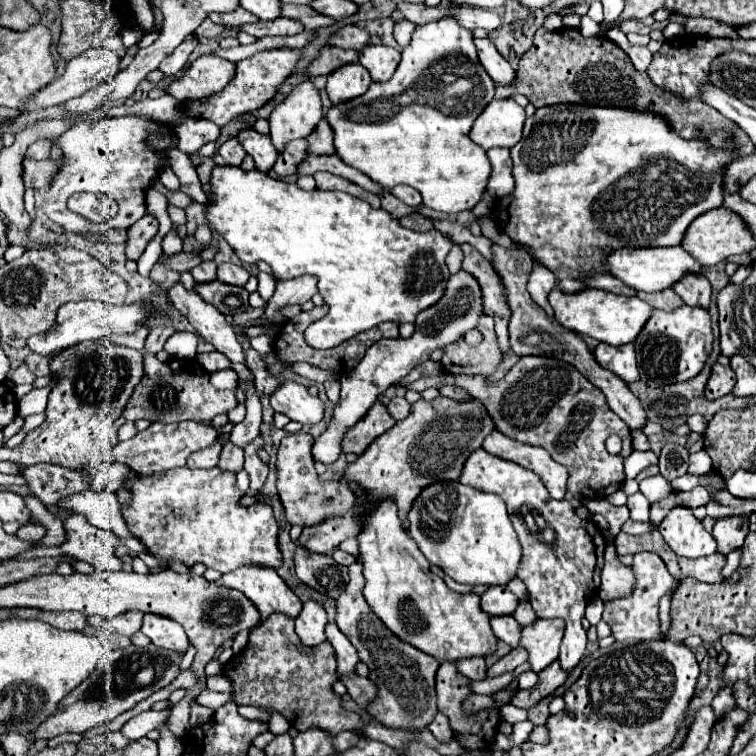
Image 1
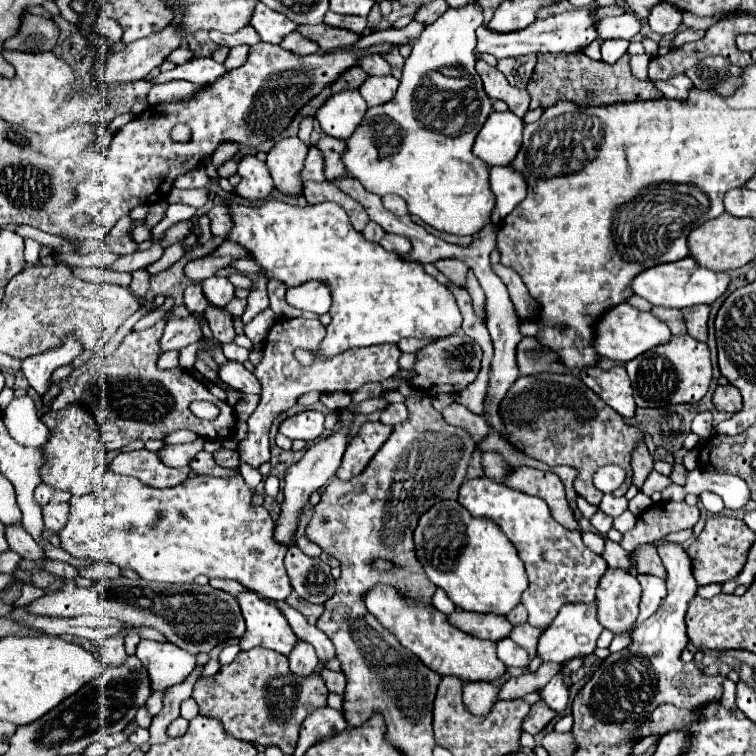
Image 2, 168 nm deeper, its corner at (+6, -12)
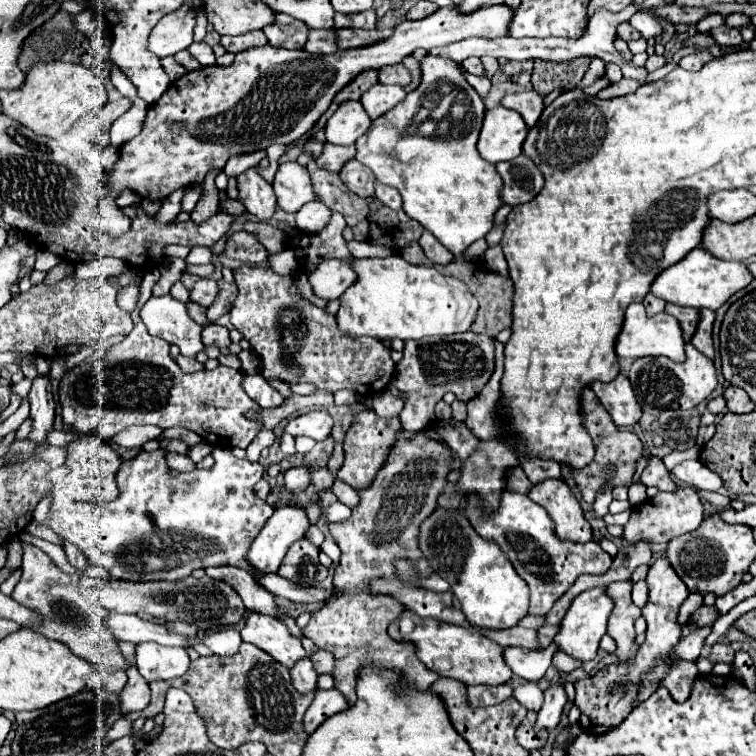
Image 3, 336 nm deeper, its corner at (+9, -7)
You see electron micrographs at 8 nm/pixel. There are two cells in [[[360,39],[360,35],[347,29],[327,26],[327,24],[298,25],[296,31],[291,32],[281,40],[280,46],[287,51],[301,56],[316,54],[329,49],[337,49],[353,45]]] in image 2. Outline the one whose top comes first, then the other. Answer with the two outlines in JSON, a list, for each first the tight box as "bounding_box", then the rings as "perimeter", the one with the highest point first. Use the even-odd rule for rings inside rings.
[{"bounding_box":[296,23,360,52],"perimeter":[[[324,23],[298,25],[296,31],[299,31],[302,36],[315,42],[315,44],[318,44],[321,52],[353,45],[353,43],[357,43],[360,39],[360,35],[354,32],[350,32],[347,29],[335,28],[334,26],[327,26]]]},{"bounding_box":[280,31,320,56],"perimeter":[[[299,31],[291,32],[281,40],[280,46],[287,51],[301,56],[320,53],[320,48],[315,42],[302,36]]]}]

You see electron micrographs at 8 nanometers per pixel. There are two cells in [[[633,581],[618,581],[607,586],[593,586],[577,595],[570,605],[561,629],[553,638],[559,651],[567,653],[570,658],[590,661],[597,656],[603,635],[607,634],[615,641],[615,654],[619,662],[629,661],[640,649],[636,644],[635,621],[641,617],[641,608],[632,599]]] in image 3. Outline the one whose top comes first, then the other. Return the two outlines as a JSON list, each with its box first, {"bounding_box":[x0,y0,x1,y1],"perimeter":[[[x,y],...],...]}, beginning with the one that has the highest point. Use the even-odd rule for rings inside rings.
[{"bounding_box":[607,581,641,662],"perimeter":[[[618,581],[607,585],[612,596],[614,609],[610,612],[607,635],[615,641],[615,654],[619,662],[629,661],[640,649],[636,644],[635,621],[641,617],[641,608],[632,599],[633,581]]]},{"bounding_box":[553,586,614,662],"perimeter":[[[593,586],[582,591],[572,600],[564,620],[561,621],[561,629],[553,638],[559,651],[580,661],[586,662],[594,659],[603,635],[607,634],[607,624],[612,609],[614,609],[614,602],[607,592],[607,586]]]}]

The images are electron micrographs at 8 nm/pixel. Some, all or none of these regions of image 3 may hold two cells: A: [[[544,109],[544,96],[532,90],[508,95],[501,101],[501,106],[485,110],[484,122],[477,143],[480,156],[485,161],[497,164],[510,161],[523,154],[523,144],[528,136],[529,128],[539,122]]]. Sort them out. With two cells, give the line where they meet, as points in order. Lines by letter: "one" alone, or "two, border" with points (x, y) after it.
A: two, border (501, 106), (503, 105), (515, 110), (528, 128)

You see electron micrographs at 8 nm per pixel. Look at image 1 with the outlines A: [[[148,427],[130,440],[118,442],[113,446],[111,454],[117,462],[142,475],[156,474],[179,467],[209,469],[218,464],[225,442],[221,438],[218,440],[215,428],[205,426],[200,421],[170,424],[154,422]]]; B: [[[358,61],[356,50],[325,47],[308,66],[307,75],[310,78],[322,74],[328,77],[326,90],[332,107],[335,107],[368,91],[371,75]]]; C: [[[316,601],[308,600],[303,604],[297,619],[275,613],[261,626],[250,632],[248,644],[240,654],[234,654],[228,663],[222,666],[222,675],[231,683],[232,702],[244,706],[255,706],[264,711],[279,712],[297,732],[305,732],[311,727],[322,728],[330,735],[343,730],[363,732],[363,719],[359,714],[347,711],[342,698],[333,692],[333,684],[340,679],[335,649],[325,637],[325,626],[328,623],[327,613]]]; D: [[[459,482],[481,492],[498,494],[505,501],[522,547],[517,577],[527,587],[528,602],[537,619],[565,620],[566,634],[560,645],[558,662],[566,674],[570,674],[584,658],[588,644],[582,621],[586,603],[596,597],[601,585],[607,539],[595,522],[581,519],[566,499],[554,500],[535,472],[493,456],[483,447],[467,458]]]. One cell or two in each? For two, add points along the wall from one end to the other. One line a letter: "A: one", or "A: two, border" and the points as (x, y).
A: two, border (217, 439), (209, 446), (194, 451), (185, 461), (186, 466)
B: two, border (357, 63), (341, 65), (328, 77)
C: two, border (294, 619), (294, 632), (302, 643), (312, 647), (325, 641)
D: one

